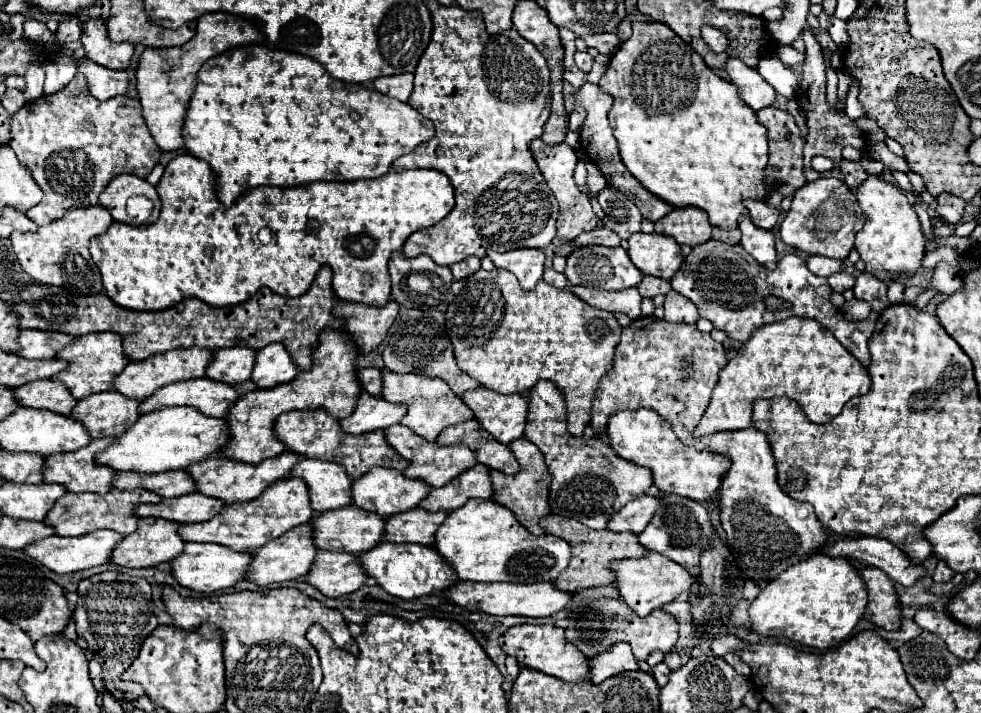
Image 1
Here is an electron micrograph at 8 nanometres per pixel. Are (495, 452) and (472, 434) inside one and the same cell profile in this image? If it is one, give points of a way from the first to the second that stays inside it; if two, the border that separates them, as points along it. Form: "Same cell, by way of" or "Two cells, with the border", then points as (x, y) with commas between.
Same cell, by way of (483, 446)

